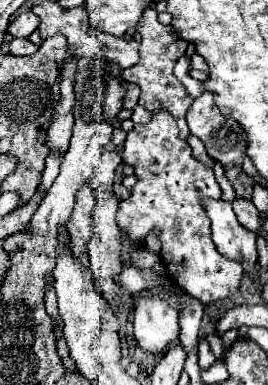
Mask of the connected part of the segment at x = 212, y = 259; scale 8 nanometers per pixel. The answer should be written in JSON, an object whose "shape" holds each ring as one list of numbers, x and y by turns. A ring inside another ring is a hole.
{"shape":[[156,111,152,119,144,125,134,125,134,129,128,131,124,151,122,151,124,163,134,167,134,173,138,175,138,183,132,187,132,197,120,201,120,209,116,213,116,221,120,229,124,231,126,239,130,239,136,245,142,245,148,233,156,231,158,239,162,243,160,259,162,265,168,271,168,277,188,295,202,303,212,303,224,297,232,297,240,293,240,283,244,277,244,269,240,263,230,260,218,252,211,238,211,224,206,211,202,211,202,199,222,199,222,189,214,177,212,167,204,165,192,155,190,145,180,139,178,125,174,117,168,111]]}

